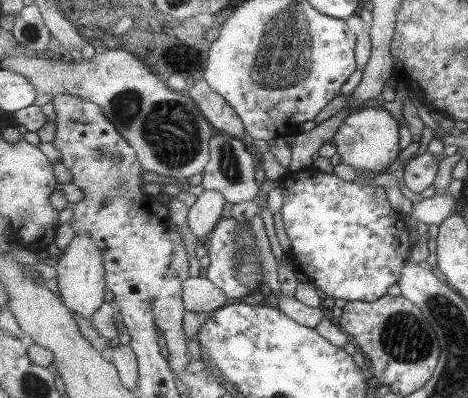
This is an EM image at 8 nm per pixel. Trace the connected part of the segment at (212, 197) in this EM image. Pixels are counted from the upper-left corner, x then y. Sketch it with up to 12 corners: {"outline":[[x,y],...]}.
{"outline":[[206,189],[189,212],[188,225],[200,242],[222,218],[226,197]]}

